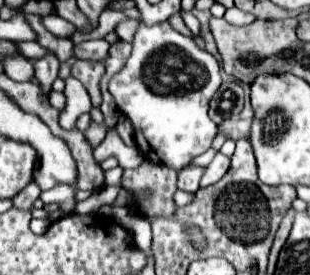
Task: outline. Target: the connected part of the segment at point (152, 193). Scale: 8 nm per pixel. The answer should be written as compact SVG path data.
M145 161L139 169L123 173L123 185L127 191L145 195L139 205L139 213L149 221L157 217L173 217L177 205L173 195L177 191L177 171L161 169Z

